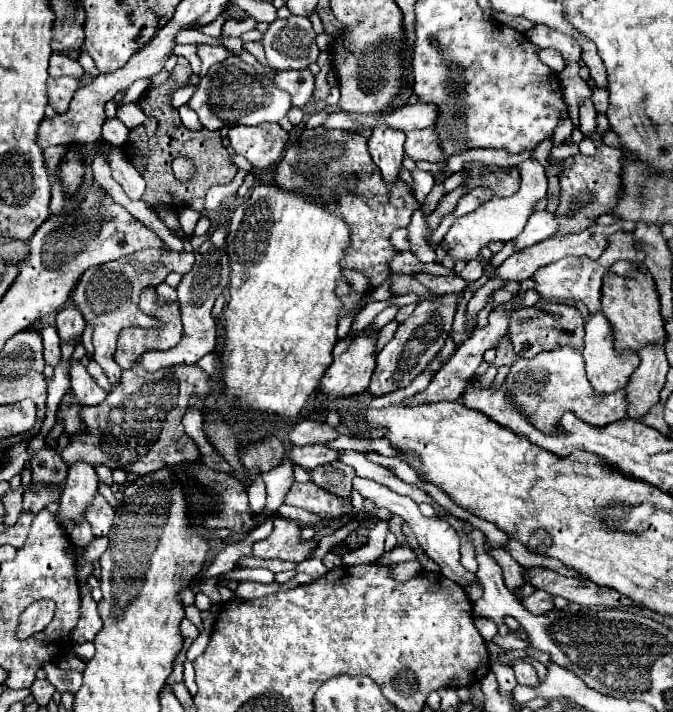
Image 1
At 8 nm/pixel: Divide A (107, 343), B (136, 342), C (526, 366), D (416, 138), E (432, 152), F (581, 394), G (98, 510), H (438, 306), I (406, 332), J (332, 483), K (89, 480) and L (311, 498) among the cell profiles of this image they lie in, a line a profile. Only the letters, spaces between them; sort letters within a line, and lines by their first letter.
A
B
C F
D E
G
H I
J
K
L

